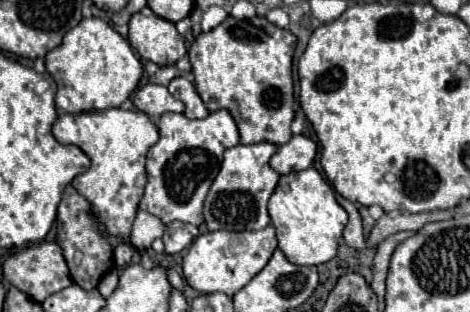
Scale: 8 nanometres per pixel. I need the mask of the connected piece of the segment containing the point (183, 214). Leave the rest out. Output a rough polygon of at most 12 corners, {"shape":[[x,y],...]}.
{"shape":[[228,110],[164,114],[140,210],[200,226],[222,154]]}

